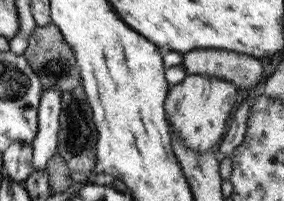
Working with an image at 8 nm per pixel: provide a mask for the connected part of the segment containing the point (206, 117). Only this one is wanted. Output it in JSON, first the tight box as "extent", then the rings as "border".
{"extent":[163,75,242,151],"border":[[[187,75],[182,81],[167,89],[163,108],[170,132],[176,132],[183,144],[192,151],[215,151],[227,128],[231,112],[242,95],[236,85],[220,80],[219,77]]]}

